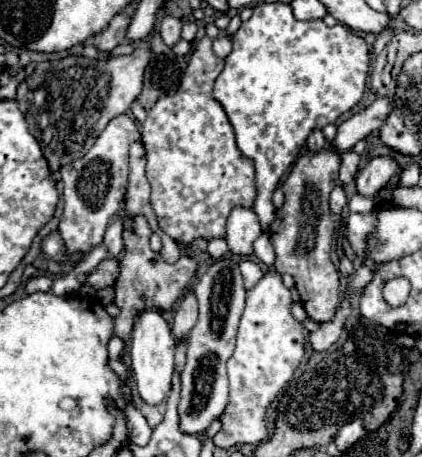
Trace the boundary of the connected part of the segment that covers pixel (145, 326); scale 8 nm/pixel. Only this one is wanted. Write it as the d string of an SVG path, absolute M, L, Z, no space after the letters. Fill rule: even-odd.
M155 309L143 311L135 321L133 343L131 343L133 377L137 381L137 391L143 397L143 401L151 405L159 405L165 401L171 385L171 377L173 377L173 367L175 367L173 355L175 355L175 339L171 335L169 323Z

